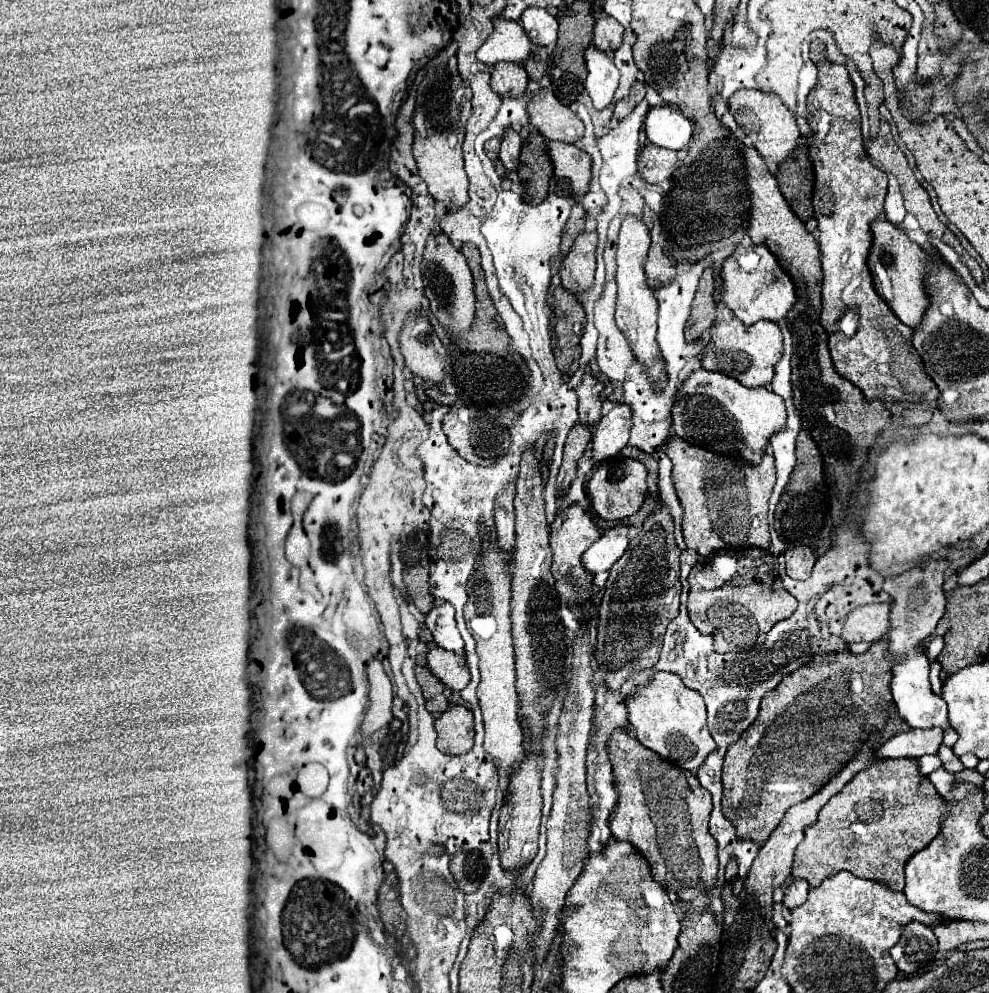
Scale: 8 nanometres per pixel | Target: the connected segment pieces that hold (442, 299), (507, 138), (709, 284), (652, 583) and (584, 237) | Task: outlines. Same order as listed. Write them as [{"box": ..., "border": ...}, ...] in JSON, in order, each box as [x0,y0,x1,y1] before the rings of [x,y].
[{"box":[422,234,476,336],"border":[[[446,234],[430,236],[424,260],[422,260],[422,274],[424,274],[424,292],[430,300],[430,310],[440,322],[440,326],[448,332],[448,336],[456,336],[462,332],[468,332],[472,328],[472,322],[476,320],[476,294],[474,294],[474,282],[472,272],[468,270],[466,258],[450,244]]]},{"box":[500,130,522,172],"border":[[[506,130],[502,138],[502,148],[500,148],[500,160],[506,170],[516,172],[520,164],[520,150],[522,150],[522,138],[514,130]]]},{"box":[686,266,716,340],"border":[[[706,266],[700,286],[692,304],[692,316],[686,326],[686,338],[694,340],[698,336],[704,336],[704,332],[710,330],[710,326],[716,320],[716,302],[714,302],[714,288],[716,288],[716,278],[712,266]]]},{"box":[594,506,680,692],"border":[[[656,506],[644,528],[632,538],[624,556],[612,566],[600,606],[594,658],[602,682],[610,692],[620,692],[628,676],[658,662],[664,630],[680,608],[680,592],[680,548],[674,540],[672,514],[668,506]]]},{"box":[560,232,598,294],"border":[[[584,232],[574,240],[572,250],[564,258],[560,278],[562,286],[572,294],[586,292],[592,288],[596,270],[596,246],[598,246],[598,234]]]}]

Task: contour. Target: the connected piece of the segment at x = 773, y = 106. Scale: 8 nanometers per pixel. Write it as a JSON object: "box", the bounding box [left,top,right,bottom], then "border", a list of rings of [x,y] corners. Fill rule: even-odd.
{"box":[730,90,802,166],"border":[[[740,90],[730,100],[730,112],[734,120],[740,124],[740,128],[746,134],[752,134],[752,146],[760,152],[760,156],[774,166],[780,166],[780,162],[786,162],[790,154],[798,148],[798,138],[802,136],[796,124],[796,118],[792,112],[782,104],[782,100],[776,94],[760,92],[760,90]]]}

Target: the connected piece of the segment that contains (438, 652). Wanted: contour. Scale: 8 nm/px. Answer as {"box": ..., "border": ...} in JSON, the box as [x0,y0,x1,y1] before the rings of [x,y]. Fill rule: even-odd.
{"box":[426,648,470,692],"border":[[[432,648],[428,650],[426,658],[428,668],[432,670],[432,674],[436,674],[436,678],[440,678],[444,686],[460,692],[470,682],[470,672],[464,656],[444,648]]]}

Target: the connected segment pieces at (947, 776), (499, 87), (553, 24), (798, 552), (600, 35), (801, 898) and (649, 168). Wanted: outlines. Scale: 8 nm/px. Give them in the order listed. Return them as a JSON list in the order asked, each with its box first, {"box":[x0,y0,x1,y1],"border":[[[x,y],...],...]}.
[{"box":[928,768,954,798],"border":[[[938,768],[928,778],[932,780],[932,784],[936,786],[936,790],[942,798],[952,798],[952,792],[954,792],[954,774],[952,772]]]},{"box":[492,62,528,98],"border":[[[498,62],[492,66],[492,90],[502,98],[520,98],[528,86],[528,74],[524,66],[512,62]]]},{"box":[522,8,558,46],"border":[[[526,8],[522,12],[522,28],[528,34],[530,42],[538,46],[554,46],[558,38],[558,22],[544,8]]]},{"box":[784,546,816,580],"border":[[[796,546],[784,552],[786,558],[786,574],[794,580],[806,580],[812,574],[812,566],[816,564],[816,556],[808,546]]]},{"box":[592,16,624,54],"border":[[[608,16],[608,18],[596,20],[592,42],[594,42],[594,46],[596,46],[598,50],[604,50],[606,54],[612,54],[616,48],[620,48],[622,36],[624,36],[622,24]]]},{"box":[784,880,810,910],"border":[[[792,880],[792,882],[788,884],[788,888],[786,888],[784,906],[786,906],[788,910],[792,910],[792,908],[796,908],[796,906],[802,906],[802,904],[806,902],[806,898],[808,898],[808,890],[810,890],[808,882],[804,882],[804,880]]]},{"box":[638,144,680,184],"border":[[[646,144],[646,148],[638,156],[638,170],[650,184],[660,184],[672,180],[674,172],[680,166],[678,152],[658,148],[654,144]]]}]

